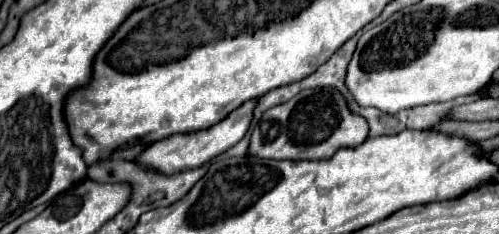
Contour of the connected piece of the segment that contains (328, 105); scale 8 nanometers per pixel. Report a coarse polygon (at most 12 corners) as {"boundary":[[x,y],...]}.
{"boundary":[[333,89],[271,107],[249,151],[261,159],[329,159],[367,139],[363,117]]}

